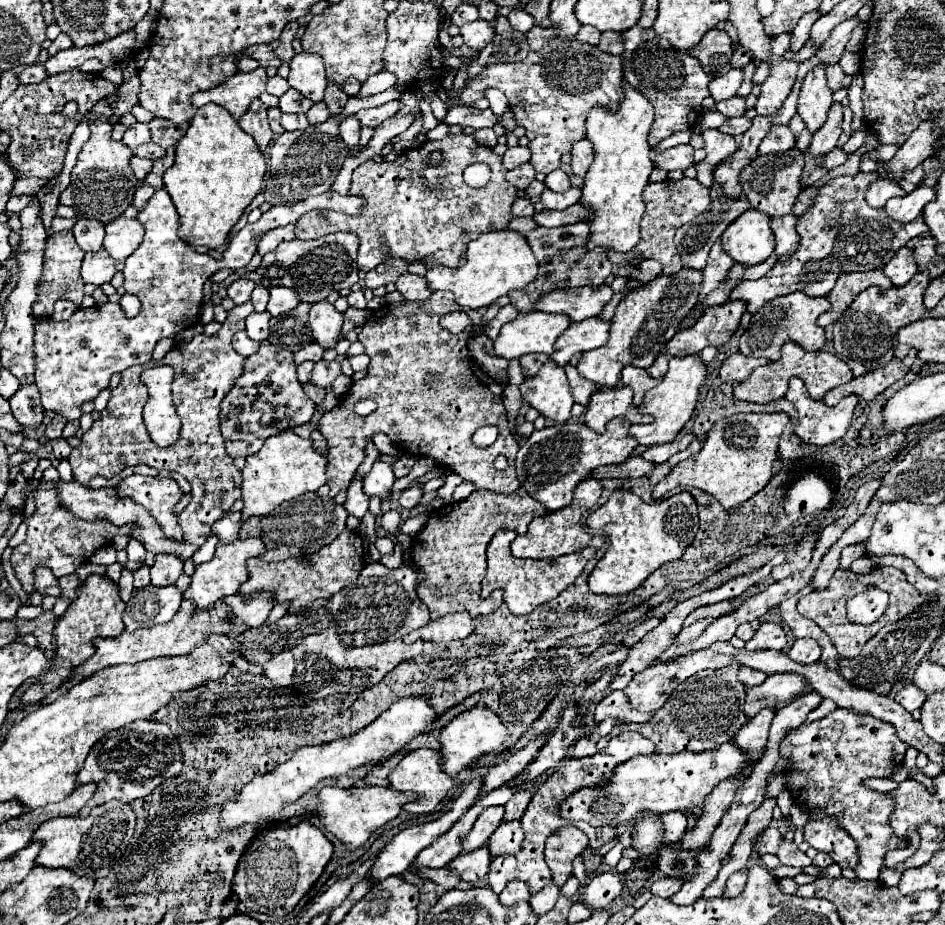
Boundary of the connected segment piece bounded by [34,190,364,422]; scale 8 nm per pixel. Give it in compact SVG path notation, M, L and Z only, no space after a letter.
M156 190L156 194L148 200L148 204L136 216L142 222L144 230L146 230L144 240L126 258L126 266L124 266L124 276L132 276L130 282L126 280L124 288L126 290L134 290L134 296L140 298L140 302L142 302L140 314L134 316L134 318L128 318L128 316L122 314L120 304L106 302L106 304L98 304L98 306L92 306L92 308L86 308L86 310L78 308L68 320L62 320L62 322L56 322L52 318L38 318L38 322L36 322L36 338L34 338L34 344L36 344L34 356L36 356L36 386L40 390L42 408L56 412L58 416L66 418L68 422L70 420L80 420L82 404L94 400L100 394L100 390L108 388L110 376L114 372L124 372L126 368L130 368L134 364L150 362L154 346L156 346L158 340L176 338L176 334L180 334L182 330L194 326L200 320L200 308L202 308L202 298L204 298L202 286L214 272L218 272L222 268L232 268L232 270L234 268L244 268L250 262L252 254L256 252L258 240L260 240L260 236L264 236L264 232L270 232L272 228L278 228L278 226L286 226L290 222L296 222L296 220L300 220L302 214L306 214L308 210L314 210L314 208L328 208L328 210L344 212L348 216L358 216L360 210L364 208L364 198L360 198L360 196L340 196L340 194L324 192L320 196L310 196L308 200L296 202L294 206L272 206L268 212L262 214L262 218L256 224L248 224L238 234L234 234L234 238L230 240L230 244L224 250L222 258L214 260L208 254L198 254L190 244L184 244L184 240L180 240L180 236L178 236L178 230L180 230L178 212L176 212L168 192L166 190Z

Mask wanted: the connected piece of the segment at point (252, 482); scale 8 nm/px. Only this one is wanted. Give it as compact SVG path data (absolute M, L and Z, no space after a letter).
M284 430L278 436L268 438L254 456L246 458L246 466L242 468L242 520L270 514L286 500L306 492L316 492L326 484L326 464L328 456L316 452L310 438L300 438L292 430Z

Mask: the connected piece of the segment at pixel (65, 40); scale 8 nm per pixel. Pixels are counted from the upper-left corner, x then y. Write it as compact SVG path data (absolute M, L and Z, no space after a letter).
M60 34L60 36L50 44L48 54L54 56L56 52L60 52L60 50L68 50L68 48L72 48L72 40L68 38L68 34Z

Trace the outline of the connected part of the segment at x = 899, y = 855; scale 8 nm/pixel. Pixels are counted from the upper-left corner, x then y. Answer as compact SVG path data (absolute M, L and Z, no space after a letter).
M910 832L910 845L906 848L902 848L902 850L891 850L886 854L886 858L884 858L884 866L886 868L894 868L896 864L900 864L900 862L904 862L906 858L912 856L916 850L919 848L920 835L917 832Z

